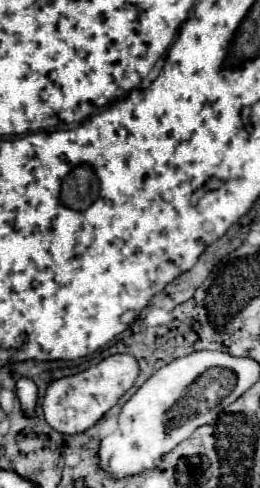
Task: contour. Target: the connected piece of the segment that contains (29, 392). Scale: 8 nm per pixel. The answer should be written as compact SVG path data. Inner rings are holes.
M20 378L16 382L16 394L18 394L18 400L22 404L22 410L24 414L32 414L34 412L34 404L37 404L37 387L30 378Z

